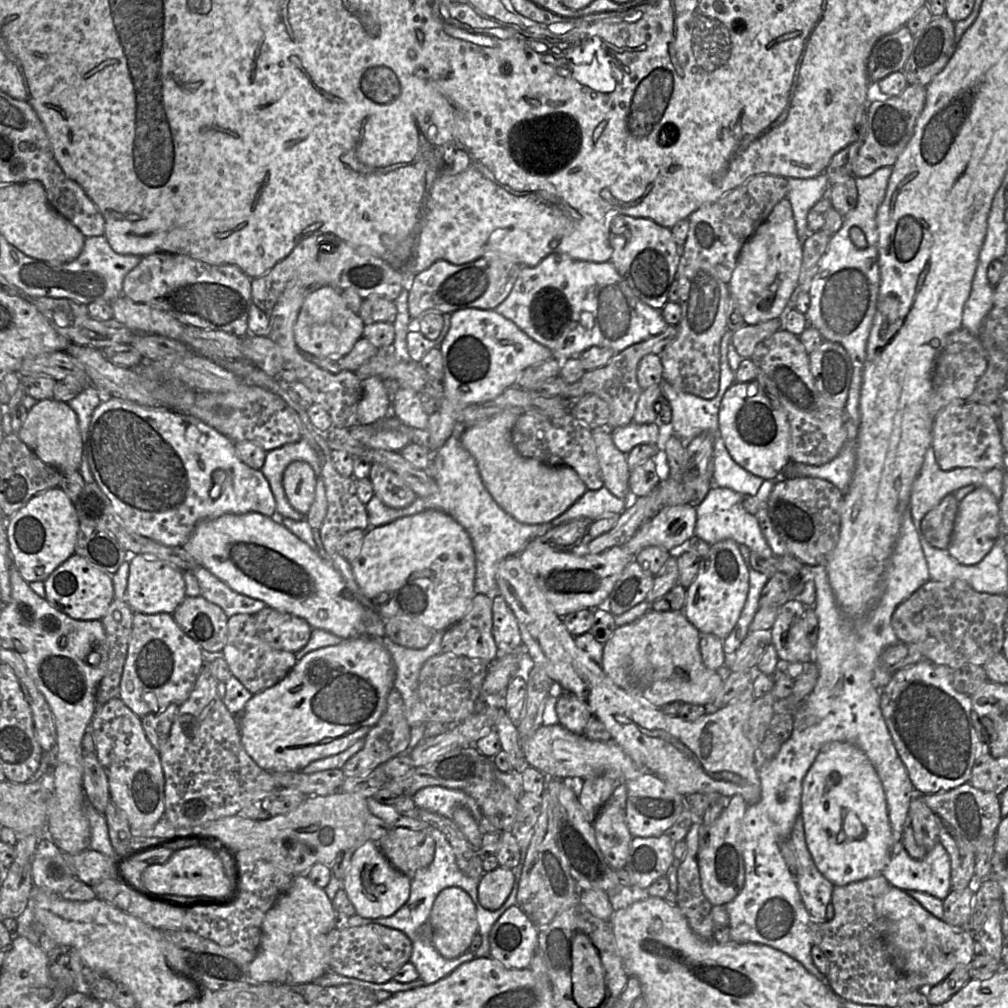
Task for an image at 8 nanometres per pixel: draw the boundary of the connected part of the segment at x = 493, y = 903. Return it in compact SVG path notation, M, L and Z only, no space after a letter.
M498 866L480 879L478 899L482 907L495 911L503 906L514 885L513 870Z

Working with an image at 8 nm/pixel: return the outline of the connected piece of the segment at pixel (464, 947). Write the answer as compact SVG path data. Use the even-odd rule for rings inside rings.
M459 887L443 889L434 900L429 925L432 929L432 944L442 957L454 959L461 956L468 951L472 938L478 933L477 914L471 897Z

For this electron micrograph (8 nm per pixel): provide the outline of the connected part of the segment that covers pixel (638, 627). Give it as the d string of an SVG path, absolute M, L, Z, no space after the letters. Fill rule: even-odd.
M650 609L633 622L615 628L603 645L602 670L617 686L631 695L640 695L657 707L674 701L712 706L723 688L724 673L711 670L703 663L700 636L699 630L683 611L659 612Z

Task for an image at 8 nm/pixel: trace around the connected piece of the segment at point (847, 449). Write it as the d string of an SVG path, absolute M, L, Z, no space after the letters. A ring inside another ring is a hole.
M846 417L846 441L838 455L830 462L813 466L799 462L790 462L784 469L782 477L812 477L831 482L843 494L851 483L856 463L856 447L859 426ZM792 464L792 468L791 468Z

